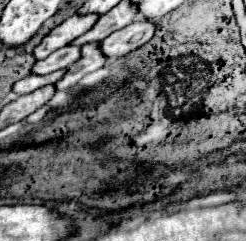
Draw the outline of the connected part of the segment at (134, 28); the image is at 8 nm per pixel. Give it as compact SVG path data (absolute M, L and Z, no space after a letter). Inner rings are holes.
M138 18L136 22L128 24L126 28L122 30L116 30L114 34L110 34L108 38L104 38L100 42L100 48L102 52L108 56L108 58L118 58L118 56L126 56L128 52L136 50L138 46L146 44L156 32L156 24L148 18Z

